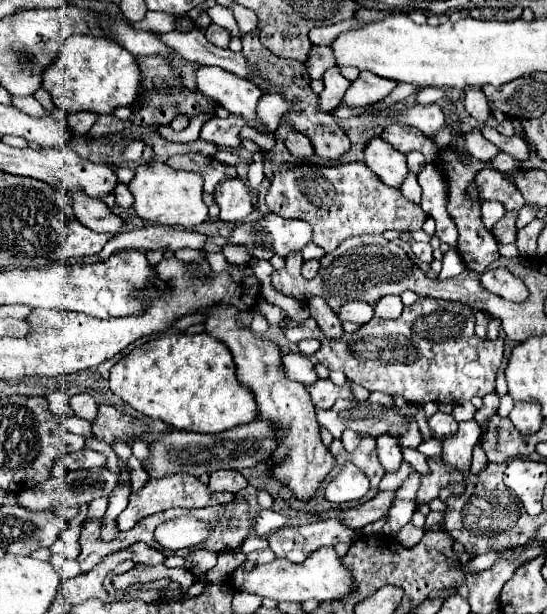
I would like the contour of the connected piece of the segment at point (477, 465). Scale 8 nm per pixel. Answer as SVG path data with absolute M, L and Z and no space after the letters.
M478 443L478 445L474 447L474 459L472 459L472 467L470 467L470 471L472 471L474 475L478 475L478 473L484 471L484 467L488 467L488 459L486 459L486 453L482 451L480 443Z

